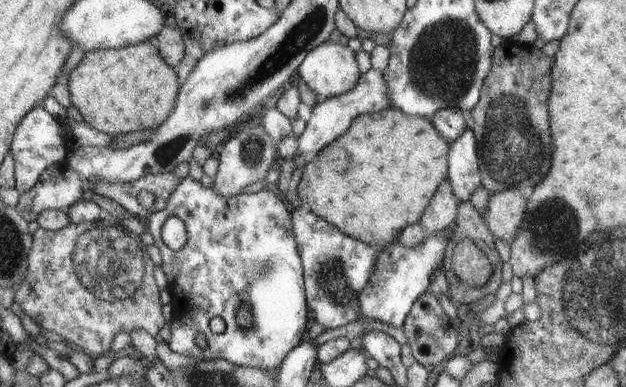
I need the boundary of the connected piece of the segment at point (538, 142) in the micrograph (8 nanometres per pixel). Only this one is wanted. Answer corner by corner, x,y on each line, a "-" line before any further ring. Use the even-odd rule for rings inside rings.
505,39
494,48
494,67
484,80
479,103
471,109
474,118
471,130
477,141
481,185
490,193
518,188
530,195
550,171
554,145
550,137
548,99
553,67
553,57
532,45

